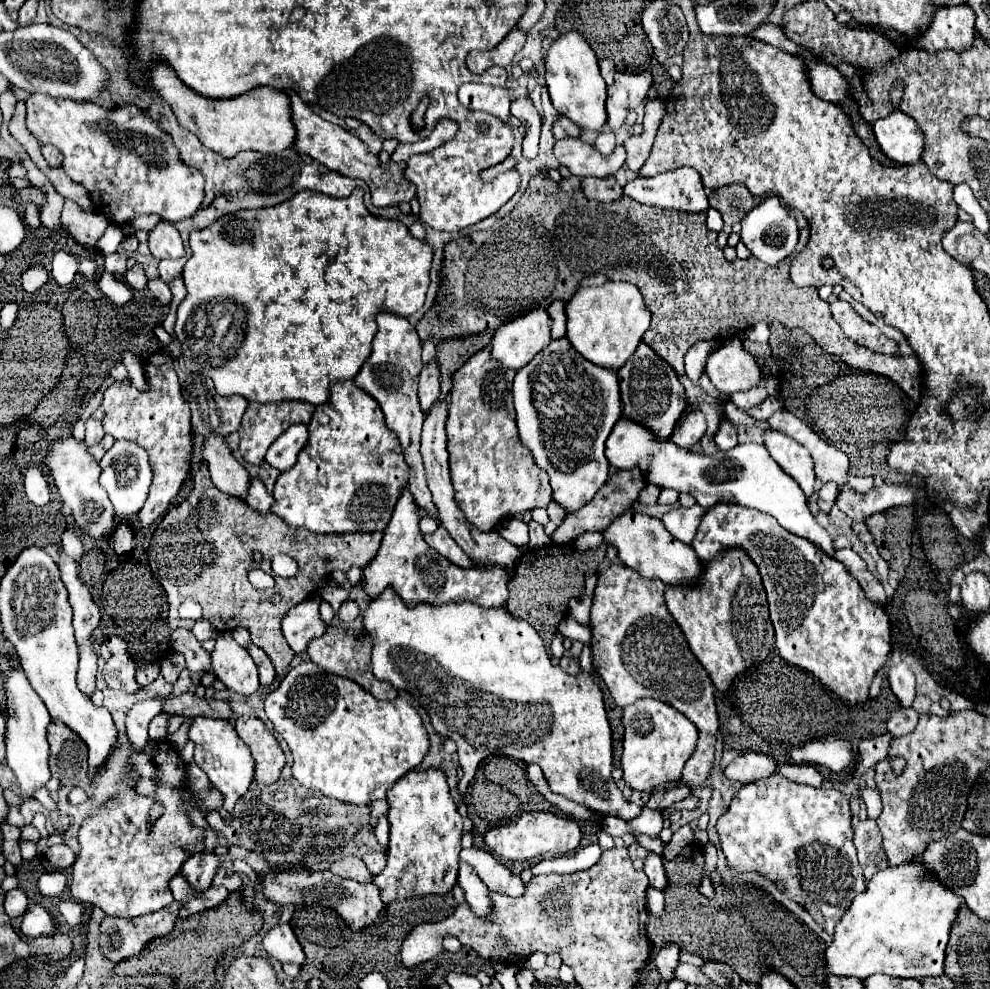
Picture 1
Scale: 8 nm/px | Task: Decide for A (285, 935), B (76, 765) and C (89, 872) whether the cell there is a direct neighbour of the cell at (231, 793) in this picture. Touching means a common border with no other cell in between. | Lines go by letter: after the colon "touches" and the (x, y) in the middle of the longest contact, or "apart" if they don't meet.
A: apart
B: apart
C: touches (220, 793)

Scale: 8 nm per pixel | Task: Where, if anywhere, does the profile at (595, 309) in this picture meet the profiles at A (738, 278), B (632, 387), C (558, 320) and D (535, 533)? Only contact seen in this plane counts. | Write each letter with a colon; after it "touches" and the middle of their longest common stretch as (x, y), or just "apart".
A: touches (643, 300)
B: touches (629, 357)
C: touches (565, 319)
D: apart

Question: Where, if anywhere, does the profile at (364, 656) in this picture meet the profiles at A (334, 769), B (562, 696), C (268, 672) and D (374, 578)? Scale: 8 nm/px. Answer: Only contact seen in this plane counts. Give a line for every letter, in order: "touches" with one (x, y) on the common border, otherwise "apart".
A: touches (353, 680)
B: touches (371, 658)
C: apart
D: apart

